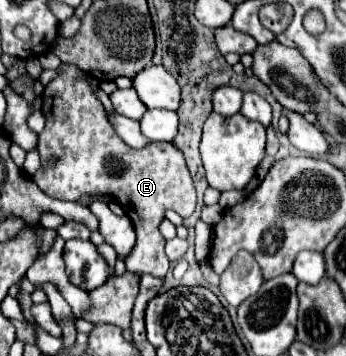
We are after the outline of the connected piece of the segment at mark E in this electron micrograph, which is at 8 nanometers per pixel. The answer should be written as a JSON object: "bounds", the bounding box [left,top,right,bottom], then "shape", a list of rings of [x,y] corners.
{"bounds":[35,64,195,278],"shape":[[[61,64],[59,76],[45,86],[41,110],[45,116],[45,128],[39,134],[37,150],[41,156],[41,170],[35,174],[35,184],[47,196],[59,198],[59,200],[79,200],[81,196],[87,196],[87,194],[113,196],[111,200],[113,202],[117,200],[117,204],[131,218],[135,232],[137,232],[137,244],[125,260],[127,270],[163,278],[169,270],[169,260],[163,252],[165,238],[159,232],[159,224],[165,218],[165,210],[175,210],[181,216],[191,216],[195,212],[195,186],[193,186],[191,174],[187,170],[187,164],[183,160],[183,154],[175,148],[173,142],[153,142],[139,150],[127,146],[115,134],[113,126],[107,122],[103,104],[91,92],[91,88],[85,80],[85,74],[79,68],[73,68],[69,64]]]}

